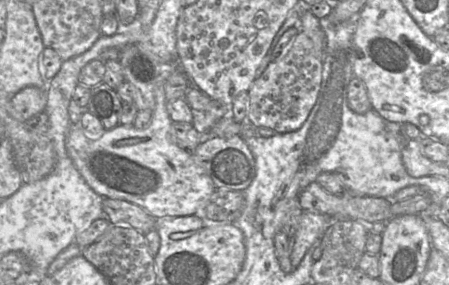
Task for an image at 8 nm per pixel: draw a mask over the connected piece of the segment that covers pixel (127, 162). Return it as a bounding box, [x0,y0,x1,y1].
[66,84,216,219]

